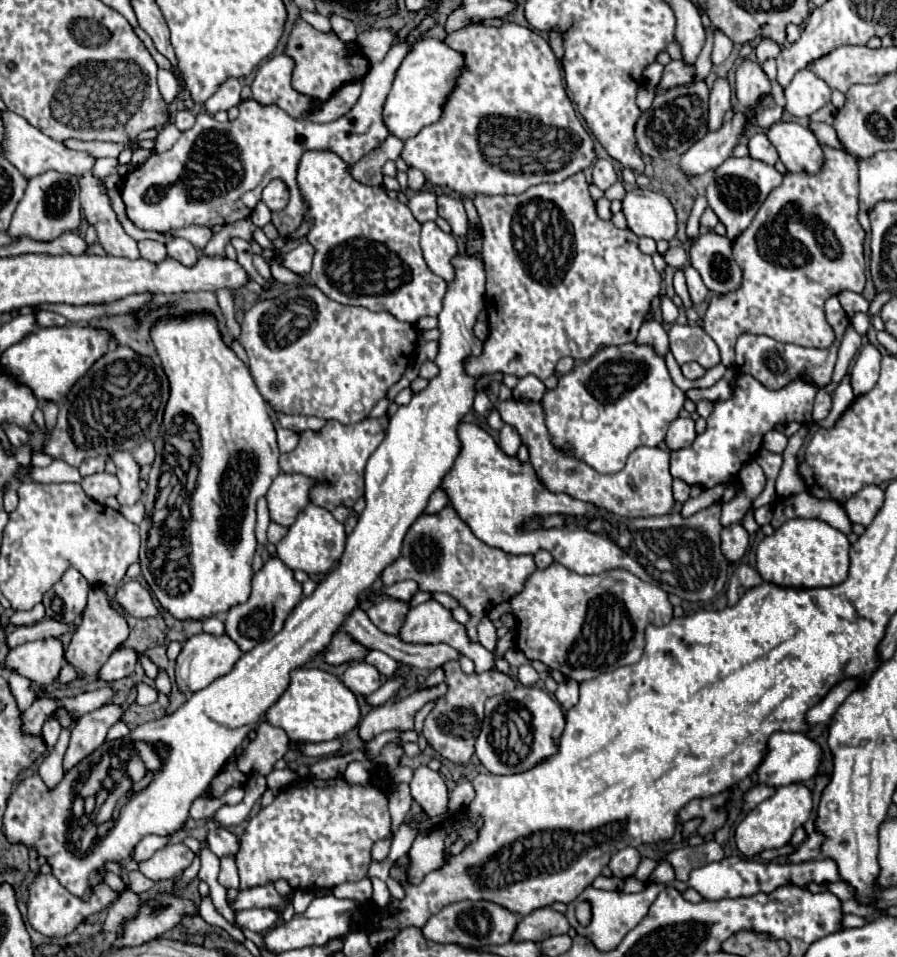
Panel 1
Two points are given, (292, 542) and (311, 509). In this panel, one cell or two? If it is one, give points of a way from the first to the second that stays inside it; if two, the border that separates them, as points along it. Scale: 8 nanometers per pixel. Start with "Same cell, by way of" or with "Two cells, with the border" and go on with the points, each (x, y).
Same cell, by way of (297, 526), (317, 523)

